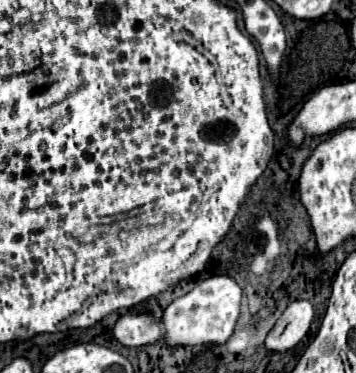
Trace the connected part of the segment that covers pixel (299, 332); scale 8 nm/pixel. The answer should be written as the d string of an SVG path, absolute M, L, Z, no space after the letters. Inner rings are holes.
M294 300L288 304L288 308L282 312L282 316L276 320L274 328L270 330L270 340L278 340L280 350L290 350L296 346L306 332L310 330L314 318L314 306L308 300Z

